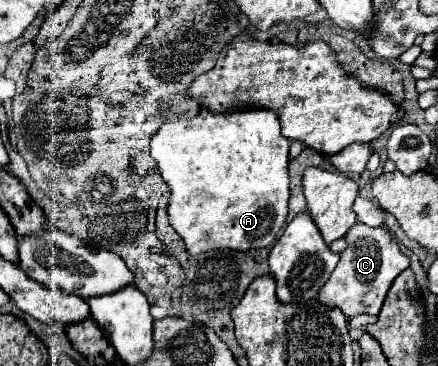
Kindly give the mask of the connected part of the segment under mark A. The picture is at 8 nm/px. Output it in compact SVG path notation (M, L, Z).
M201 109L197 117L171 117L151 139L151 157L157 161L161 177L169 185L171 197L167 219L183 237L191 255L213 249L249 251L269 247L287 217L289 201L289 141L279 131L279 119L273 111L251 109L235 113L211 113Z

